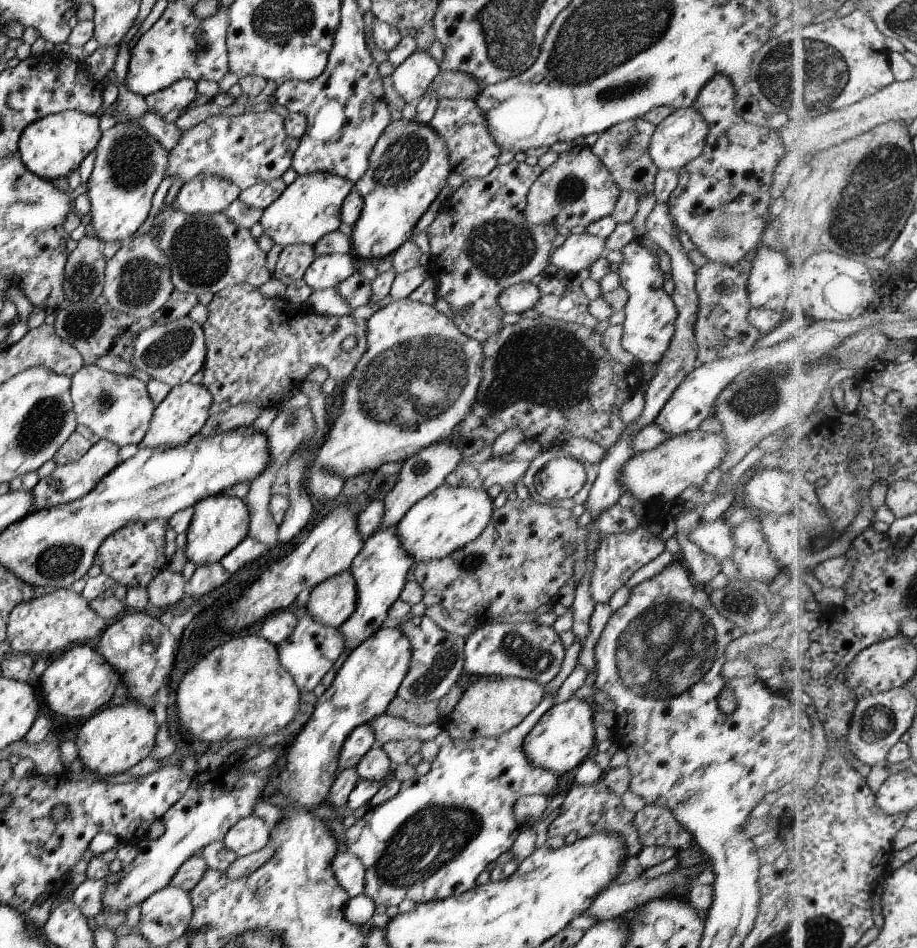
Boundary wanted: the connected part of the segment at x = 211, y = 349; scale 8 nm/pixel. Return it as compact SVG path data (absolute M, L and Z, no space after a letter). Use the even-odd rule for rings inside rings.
M239 283L221 289L212 295L205 307L207 317L200 330L204 334L206 355L199 384L211 395L212 401L208 410L210 415L244 402L252 402L261 409L278 406L283 394L295 386L301 387L301 382L311 379L313 372L319 368L325 368L337 386L345 384L366 347L366 320L349 315L318 315L311 310L307 302L295 305L284 299L263 298L249 283ZM347 336L356 338L354 348L349 351L341 348L341 341Z

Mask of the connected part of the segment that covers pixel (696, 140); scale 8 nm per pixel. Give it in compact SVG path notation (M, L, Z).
M693 107L674 109L655 127L647 152L658 170L677 171L701 154L707 131L707 124Z

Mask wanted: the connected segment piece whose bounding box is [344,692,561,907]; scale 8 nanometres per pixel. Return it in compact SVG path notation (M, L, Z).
M556 692L552 693L551 696L545 696L539 701L539 704L529 712L529 714L521 720L521 722L507 730L507 732L501 733L499 737L475 737L469 740L450 740L450 742L442 746L437 750L434 759L430 762L430 768L423 776L413 775L411 778L405 779L400 782L397 794L392 796L389 800L386 800L383 804L375 805L370 807L362 817L357 819L349 828L345 829L344 844L346 850L351 854L354 854L364 866L364 881L362 894L369 897L375 906L383 904L383 906L397 906L403 898L408 898L414 903L426 903L427 901L440 900L444 898L458 896L462 892L469 890L475 886L475 878L477 874L489 864L493 862L499 854L507 852L511 843L515 840L515 837L519 834L521 826L515 820L512 813L513 803L517 802L519 797L527 795L547 795L553 794L553 790L557 788L557 782L561 775L557 773L543 770L541 767L534 767L530 763L525 755L522 753L521 747L524 741L524 736L529 734L530 730L535 726L535 722L539 720L539 717L553 704L552 700L556 695Z

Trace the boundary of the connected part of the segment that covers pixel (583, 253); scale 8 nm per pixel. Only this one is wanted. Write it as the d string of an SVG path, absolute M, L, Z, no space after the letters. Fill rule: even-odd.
M583 232L569 235L550 253L548 262L566 273L575 274L583 268L588 269L592 262L604 255L604 239Z

